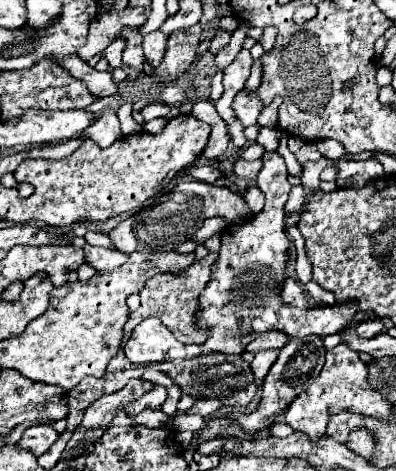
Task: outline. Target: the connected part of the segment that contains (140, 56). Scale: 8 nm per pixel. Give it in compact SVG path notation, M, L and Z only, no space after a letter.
M122 27L120 33L116 37L126 39L126 47L124 47L124 65L134 67L136 71L144 73L144 51L142 51L142 33L138 31L138 27Z

